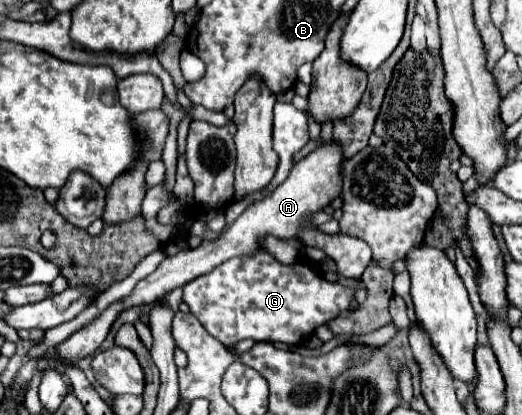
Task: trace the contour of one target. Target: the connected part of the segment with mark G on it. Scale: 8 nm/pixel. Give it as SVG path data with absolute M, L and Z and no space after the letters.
M267 251L233 257L183 287L183 301L189 305L191 313L231 355L237 355L235 343L243 339L303 345L319 325L347 311L351 297L351 289L341 283L325 281L319 269L307 263L295 267L281 265Z

